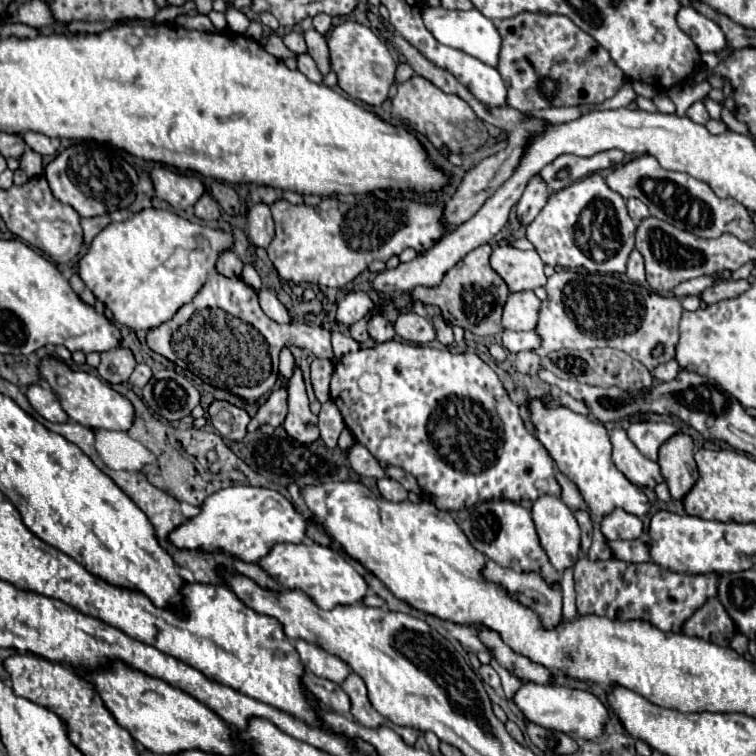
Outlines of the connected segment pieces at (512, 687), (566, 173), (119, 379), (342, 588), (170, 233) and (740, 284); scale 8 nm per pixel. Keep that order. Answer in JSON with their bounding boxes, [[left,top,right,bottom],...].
[[490,658,522,702],[540,150,626,192],[98,348,136,384],[258,544,368,610],[78,208,234,330],[702,280,750,304]]

